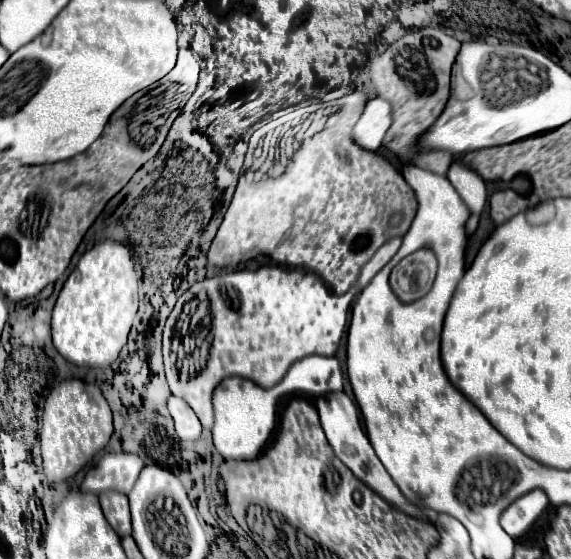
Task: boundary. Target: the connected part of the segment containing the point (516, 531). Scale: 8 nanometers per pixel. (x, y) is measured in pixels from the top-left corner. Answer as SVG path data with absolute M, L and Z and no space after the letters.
M530 491L526 495L518 497L504 511L504 515L500 517L500 523L510 537L518 539L532 527L532 523L540 517L540 513L546 509L546 505L548 505L548 499L546 499L544 491Z

